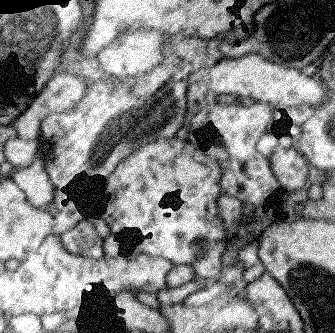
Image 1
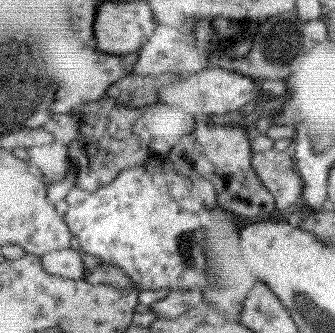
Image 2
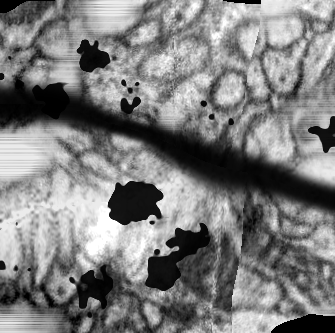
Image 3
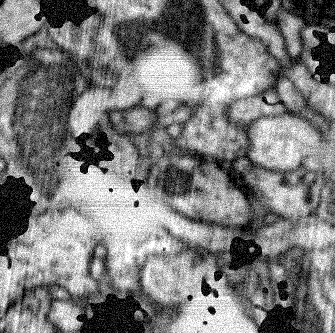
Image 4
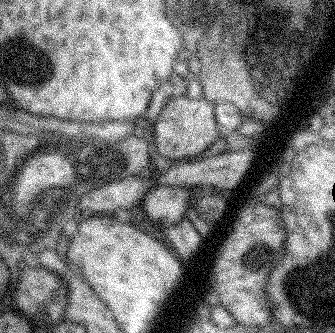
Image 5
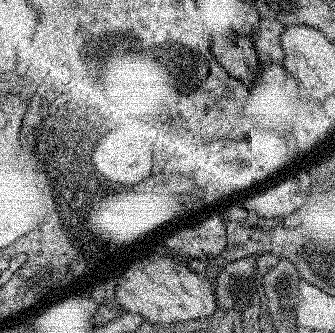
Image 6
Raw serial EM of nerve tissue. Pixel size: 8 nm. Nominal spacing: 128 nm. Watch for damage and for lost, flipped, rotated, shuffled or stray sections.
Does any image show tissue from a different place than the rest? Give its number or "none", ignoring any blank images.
5

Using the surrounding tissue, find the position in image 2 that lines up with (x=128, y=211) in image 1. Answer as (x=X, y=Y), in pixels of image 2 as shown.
(x=116, y=224)

